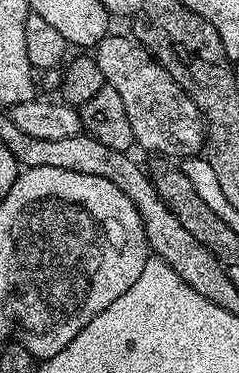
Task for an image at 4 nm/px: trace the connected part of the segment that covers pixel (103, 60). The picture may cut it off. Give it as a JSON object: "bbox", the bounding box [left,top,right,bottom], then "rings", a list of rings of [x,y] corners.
{"bbox":[95,34,205,158],"rings":[[[114,34],[104,36],[96,44],[95,59],[99,70],[103,70],[105,83],[110,84],[119,93],[119,98],[123,98],[123,107],[127,110],[128,120],[131,121],[134,141],[138,145],[142,144],[149,154],[170,158],[196,157],[205,147],[205,119],[202,118],[200,110],[195,106],[189,93],[184,92],[170,78],[164,64],[157,63],[142,44],[128,35],[125,36],[114,36]]]}

